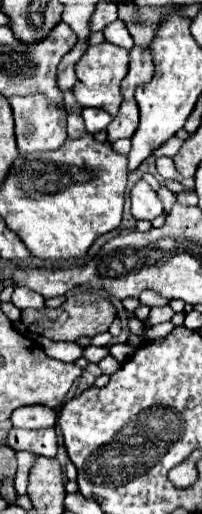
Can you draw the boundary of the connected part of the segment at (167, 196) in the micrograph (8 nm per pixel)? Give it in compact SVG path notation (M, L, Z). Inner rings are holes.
M160 186L160 190L158 190L158 198L160 198L160 202L164 204L164 212L168 214L172 209L172 205L176 202L176 196L168 189L166 186Z

